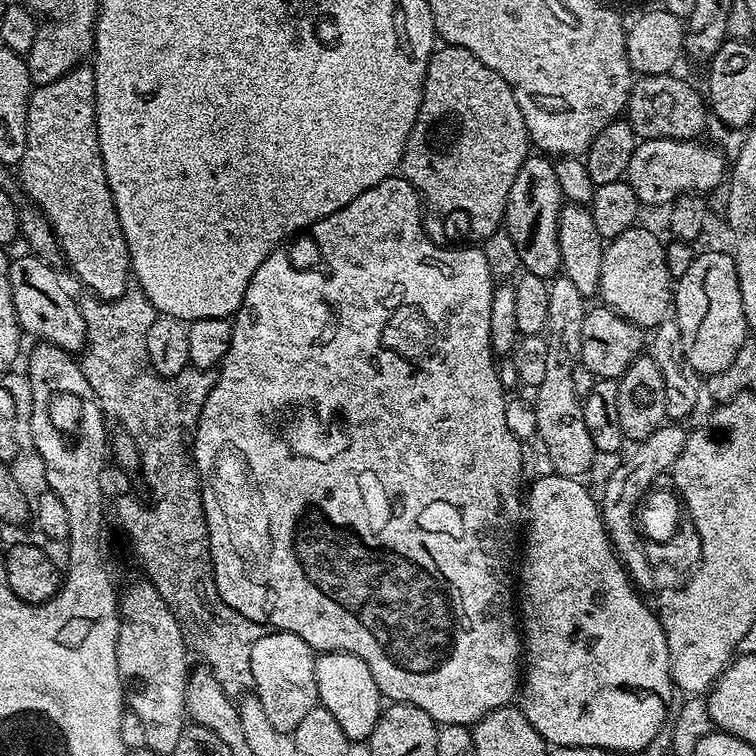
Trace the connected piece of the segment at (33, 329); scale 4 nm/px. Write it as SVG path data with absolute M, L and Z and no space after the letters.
M27 254L28 256L20 256L11 261L8 265L8 277L10 278L10 290L14 298L14 310L16 317L20 323L21 333L33 336L33 341L43 342L45 344L53 344L58 346L64 352L80 354L84 351L84 346L88 342L88 331L86 330L86 322L80 313L80 305L77 297L72 297L70 293L64 289L64 284L60 281L60 276L54 269L48 265L47 259L41 258L36 254Z

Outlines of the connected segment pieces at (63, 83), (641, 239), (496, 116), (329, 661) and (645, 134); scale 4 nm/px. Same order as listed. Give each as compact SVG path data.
M91 67L71 68L62 78L33 87L28 97L26 150L20 159L18 171L25 194L48 220L59 251L64 251L73 274L88 287L87 291L91 295L102 300L118 299L130 286L132 263L102 162L96 129L96 73Z
M633 226L607 241L602 258L602 278L598 293L603 307L612 308L641 330L654 330L669 319L674 308L674 277L666 270L665 241L648 228Z
M453 44L437 47L426 66L418 118L400 159L404 179L409 180L420 195L422 223L429 238L436 244L464 246L469 242L482 242L490 238L490 234L501 231L510 186L514 186L514 178L528 155L530 141L526 122L511 86L490 70L490 66L478 62L470 50Z
M326 652L317 655L314 682L318 682L319 707L334 714L338 726L342 726L342 734L346 734L350 742L367 742L374 726L378 726L382 711L382 697L378 682L374 682L374 674L370 674L370 666L349 652Z
M676 74L640 76L628 96L626 116L639 139L697 139L708 119L703 95Z

